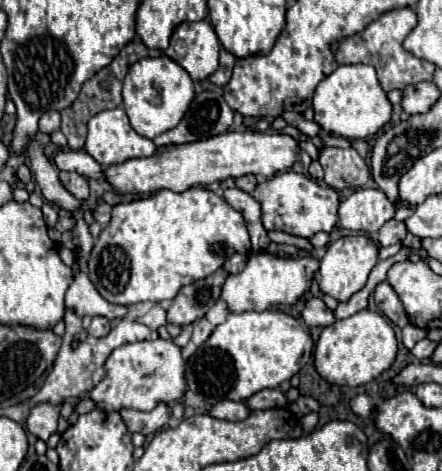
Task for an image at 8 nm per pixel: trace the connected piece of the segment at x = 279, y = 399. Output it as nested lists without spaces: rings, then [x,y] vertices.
[[[264,389],[260,393],[256,393],[256,397],[250,397],[246,401],[246,407],[250,411],[258,411],[258,409],[274,409],[274,407],[286,407],[286,397],[280,389]]]

